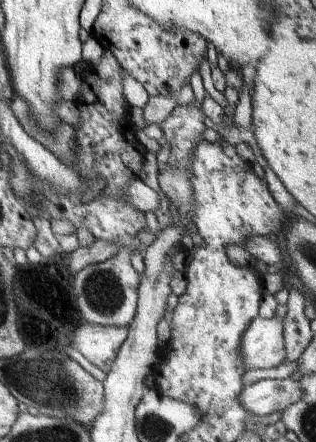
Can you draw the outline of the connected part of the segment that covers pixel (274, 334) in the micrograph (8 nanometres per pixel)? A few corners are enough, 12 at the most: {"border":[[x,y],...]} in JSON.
{"border":[[254,318],[242,334],[244,370],[284,362],[283,320]]}

